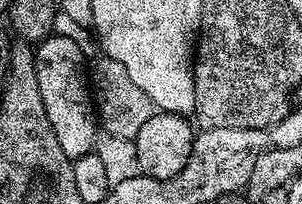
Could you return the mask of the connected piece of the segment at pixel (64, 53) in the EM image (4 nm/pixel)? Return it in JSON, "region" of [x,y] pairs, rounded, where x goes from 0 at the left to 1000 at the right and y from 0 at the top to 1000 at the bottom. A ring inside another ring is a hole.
{"region":[[[182,157],[162,186],[123,211],[113,250],[119,392],[132,392],[132,471],[146,490],[146,549],[159,549],[159,608],[185,647],[212,765],[235,784],[301,750],[331,652],[331,603],[318,574],[318,520],[291,436],[291,304],[245,186],[215,186]]]}

